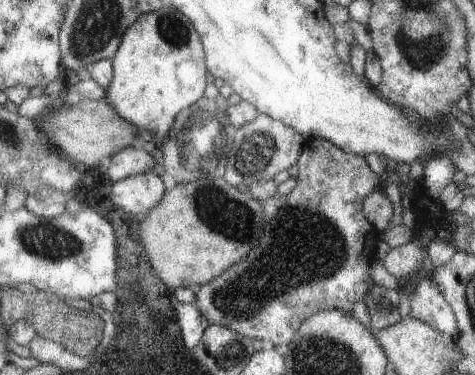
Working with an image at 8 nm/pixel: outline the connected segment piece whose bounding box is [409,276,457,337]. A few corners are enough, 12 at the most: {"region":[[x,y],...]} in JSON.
{"region":[[433,277],[409,297],[410,317],[456,337],[452,306]]}

